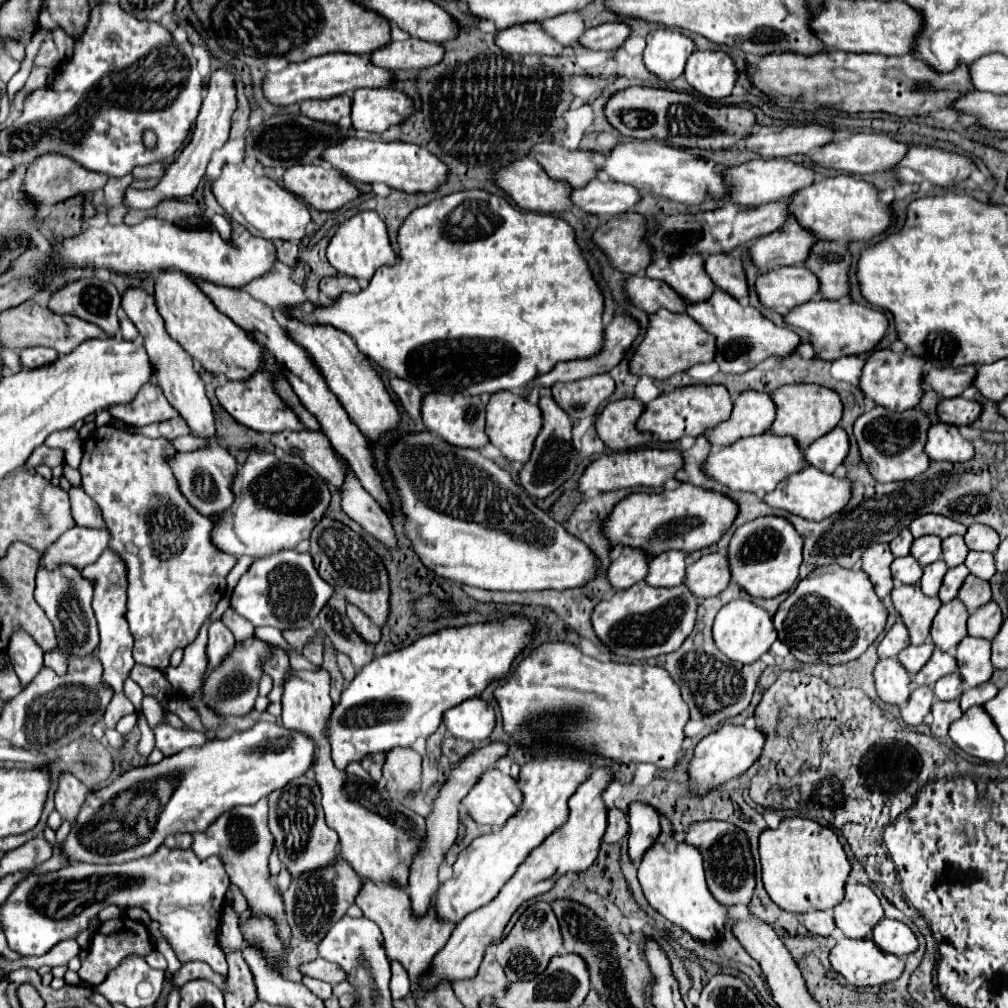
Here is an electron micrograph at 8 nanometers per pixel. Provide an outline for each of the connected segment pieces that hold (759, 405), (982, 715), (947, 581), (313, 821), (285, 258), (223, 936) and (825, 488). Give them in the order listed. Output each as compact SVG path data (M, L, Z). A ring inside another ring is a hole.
M742 392L734 400L734 410L728 422L706 432L712 446L730 446L732 442L770 430L776 418L776 404L766 392Z
M972 706L950 726L948 736L970 756L984 762L1002 762L1006 756L1004 738L1000 738L992 718L982 706Z
M960 564L960 566L956 566L956 568L950 568L950 570L946 572L946 576L944 576L944 582L942 582L942 588L940 588L940 592L938 592L938 598L940 598L942 602L954 600L968 574L970 574L970 570L968 570L964 564Z
M294 778L284 788L272 792L270 796L270 832L278 842L280 860L292 874L302 874L304 870L314 870L328 866L336 860L338 834L330 830L324 822L324 812L320 806L320 788L310 778Z
M274 242L278 250L278 260L282 264L294 266L298 262L298 246L294 242Z
M228 906L228 910L224 910L218 940L220 940L220 948L224 950L224 954L240 952L240 948L242 948L242 932L238 928L238 914L232 910L232 906Z
M806 466L800 474L792 474L792 478L784 478L774 492L766 494L764 500L780 510L788 510L790 514L796 514L800 518L806 520L814 520L820 522L840 510L844 510L844 506L850 502L852 498L852 482L842 476L834 476L834 474L826 474L814 466Z

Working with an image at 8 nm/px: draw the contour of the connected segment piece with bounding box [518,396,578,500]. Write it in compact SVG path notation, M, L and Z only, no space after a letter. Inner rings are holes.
M542 396L538 406L542 410L544 426L540 430L540 436L536 438L536 444L534 444L530 460L518 472L518 482L526 490L526 494L530 498L544 500L554 490L558 490L568 478L572 478L572 474L576 470L576 456L578 456L578 452L576 452L574 442L572 442L572 424L568 420L568 414L560 406L556 406L552 396Z

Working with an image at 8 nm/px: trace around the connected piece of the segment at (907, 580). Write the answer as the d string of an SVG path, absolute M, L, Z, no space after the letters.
M910 554L902 558L894 558L890 568L892 568L892 576L902 584L916 584L922 578L922 566Z

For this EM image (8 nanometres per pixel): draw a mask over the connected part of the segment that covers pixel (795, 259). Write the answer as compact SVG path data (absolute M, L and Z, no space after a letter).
M790 220L788 226L766 234L748 246L752 262L764 270L774 270L780 266L804 266L810 256L812 246L818 238L812 230Z

